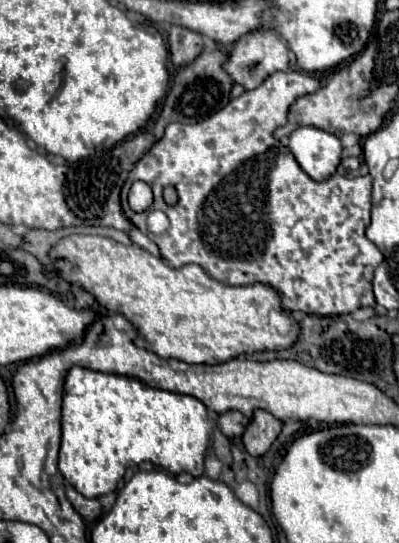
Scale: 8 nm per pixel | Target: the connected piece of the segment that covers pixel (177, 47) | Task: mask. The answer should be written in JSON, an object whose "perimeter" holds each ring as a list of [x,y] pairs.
{"perimeter":[[[172,26],[170,28],[168,44],[170,44],[170,58],[178,66],[184,66],[184,64],[192,62],[204,50],[202,36],[188,30],[188,28],[182,28],[182,26]]]}

